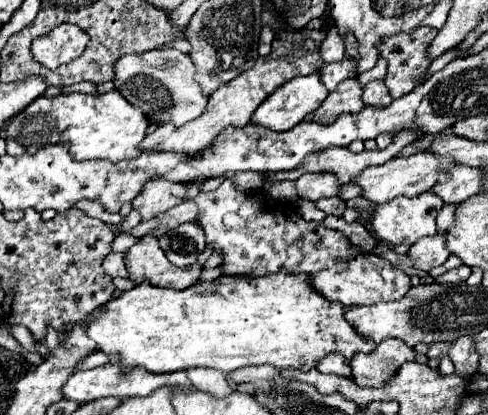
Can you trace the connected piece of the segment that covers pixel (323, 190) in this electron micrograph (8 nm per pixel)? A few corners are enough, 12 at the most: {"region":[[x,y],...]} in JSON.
{"region":[[304,173],[296,181],[302,199],[334,197],[340,191],[336,175]]}

